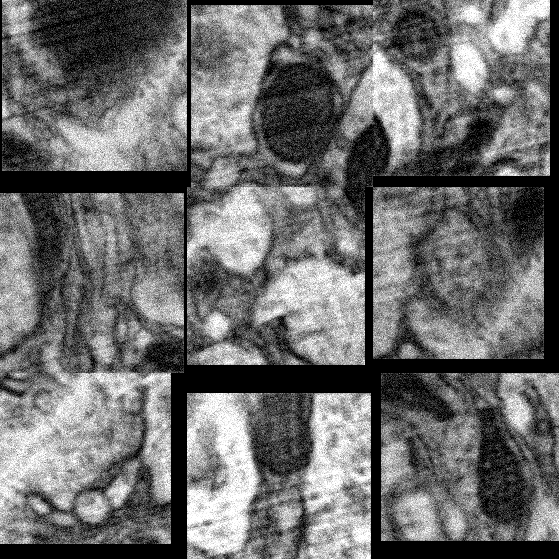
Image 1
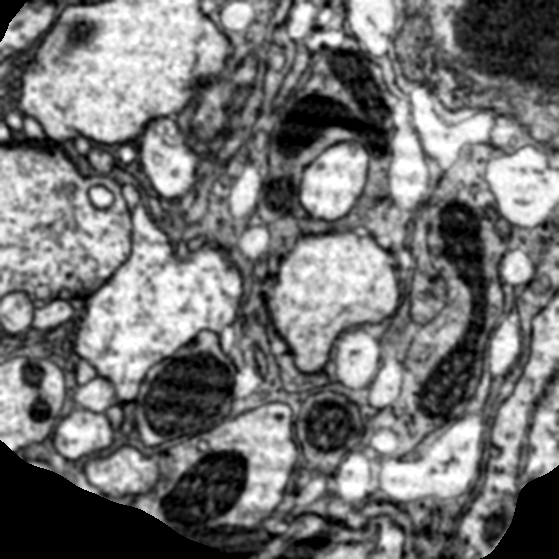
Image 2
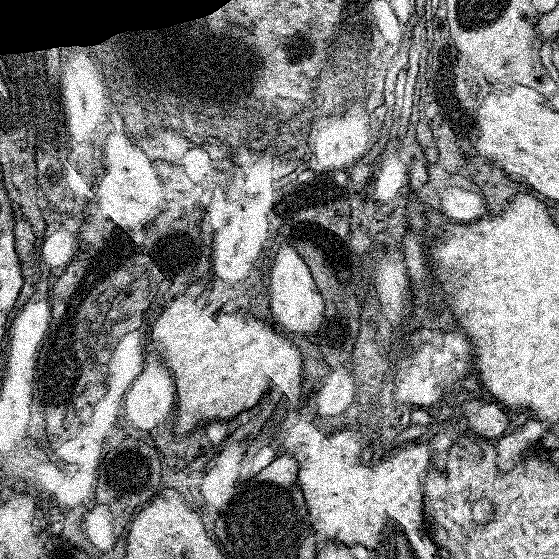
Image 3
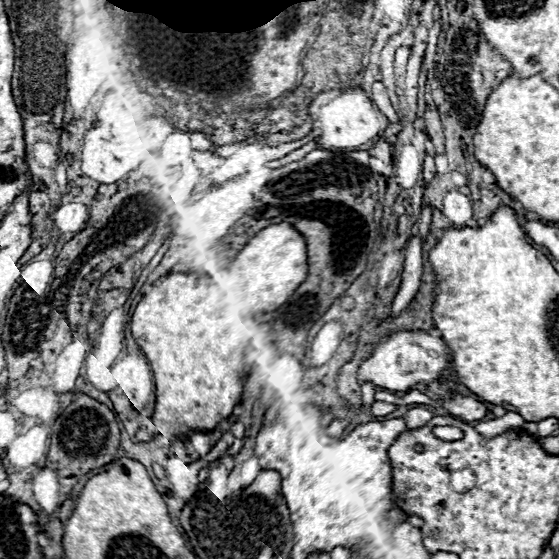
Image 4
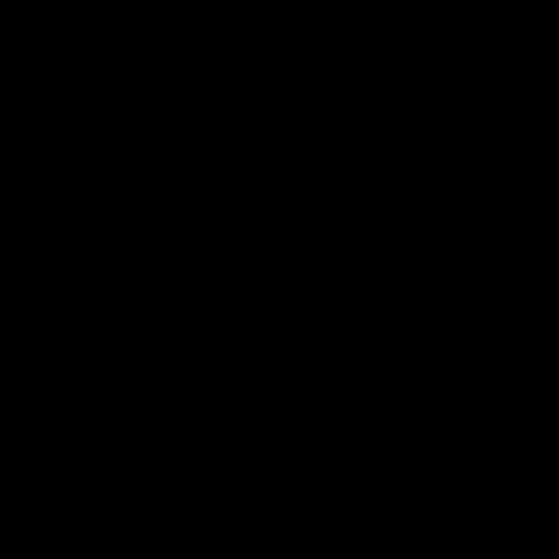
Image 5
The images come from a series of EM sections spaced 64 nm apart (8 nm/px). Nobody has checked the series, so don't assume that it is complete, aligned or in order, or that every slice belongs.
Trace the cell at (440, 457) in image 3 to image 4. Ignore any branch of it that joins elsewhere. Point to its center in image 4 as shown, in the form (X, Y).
(416, 417)

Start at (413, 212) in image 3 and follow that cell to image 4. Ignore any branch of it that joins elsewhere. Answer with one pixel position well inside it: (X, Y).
(423, 223)

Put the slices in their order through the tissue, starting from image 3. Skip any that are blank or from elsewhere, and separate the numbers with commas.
3, 4, 2, 1

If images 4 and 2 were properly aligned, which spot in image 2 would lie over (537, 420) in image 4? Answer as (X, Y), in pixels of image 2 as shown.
(46, 128)

